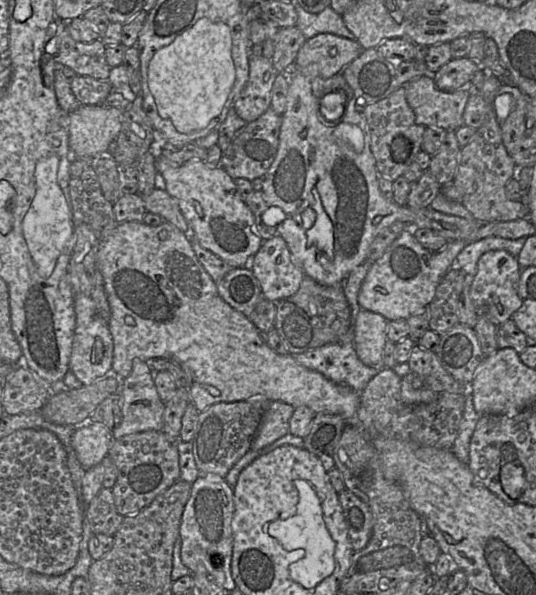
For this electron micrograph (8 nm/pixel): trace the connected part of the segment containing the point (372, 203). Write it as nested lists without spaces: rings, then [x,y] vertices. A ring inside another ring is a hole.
[[[292,67],[288,72],[289,79],[289,90],[287,96],[287,105],[286,110],[282,114],[282,124],[280,128],[279,134],[279,146],[277,150],[277,154],[275,156],[274,161],[271,166],[267,170],[266,174],[263,177],[263,188],[262,192],[264,194],[264,200],[267,204],[272,207],[276,206],[283,210],[286,214],[285,219],[275,226],[277,230],[277,234],[279,234],[287,243],[291,254],[293,255],[297,264],[302,268],[304,274],[321,285],[325,286],[333,286],[333,285],[341,285],[344,280],[348,277],[348,275],[359,265],[365,262],[367,259],[368,249],[374,240],[374,238],[385,228],[389,227],[396,221],[400,221],[406,223],[408,225],[408,229],[420,229],[426,228],[431,229],[445,239],[456,240],[456,239],[464,239],[468,237],[471,233],[473,233],[476,229],[478,229],[483,223],[488,223],[489,221],[478,221],[476,219],[467,220],[462,217],[448,215],[441,212],[438,212],[431,207],[425,208],[411,208],[408,206],[400,206],[394,200],[388,200],[382,194],[379,187],[379,176],[378,170],[376,168],[376,161],[374,155],[371,151],[371,138],[368,129],[368,124],[365,116],[363,115],[362,108],[367,105],[362,101],[358,101],[355,97],[353,90],[347,84],[344,77],[341,73],[338,73],[330,78],[323,78],[321,76],[305,76],[297,71],[294,71],[294,67]],[[334,91],[343,91],[346,95],[346,105],[343,116],[335,121],[329,122],[327,121],[321,111],[321,99],[326,94]]]

